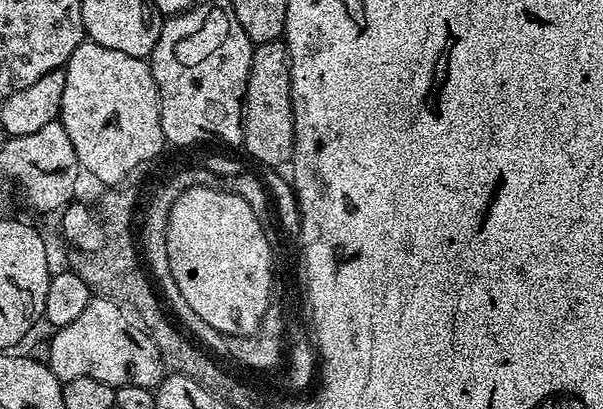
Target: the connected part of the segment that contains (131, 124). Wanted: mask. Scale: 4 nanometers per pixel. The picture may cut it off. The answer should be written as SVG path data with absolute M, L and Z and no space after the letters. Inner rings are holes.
M86 38L78 50L70 54L63 69L66 74L66 90L62 90L58 119L66 134L70 134L70 142L74 142L74 154L87 175L89 172L94 179L108 184L104 186L116 186L112 184L122 183L139 164L154 159L166 148L160 117L160 95L152 77L151 63L147 59L122 54L122 50L110 50L110 46L98 46Z

